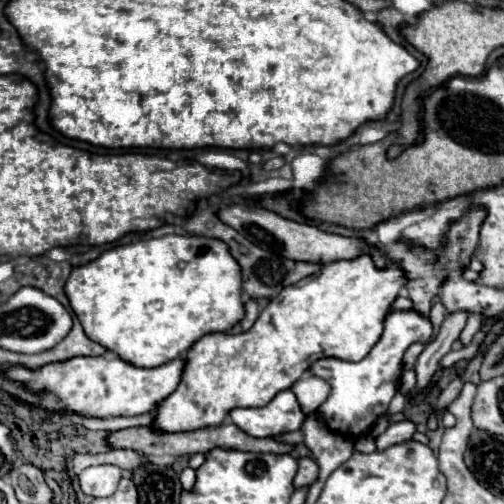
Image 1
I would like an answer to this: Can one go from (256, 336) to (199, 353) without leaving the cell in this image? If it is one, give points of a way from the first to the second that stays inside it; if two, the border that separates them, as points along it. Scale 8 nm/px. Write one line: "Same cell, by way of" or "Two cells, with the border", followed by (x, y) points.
Same cell, by way of (202, 344)

